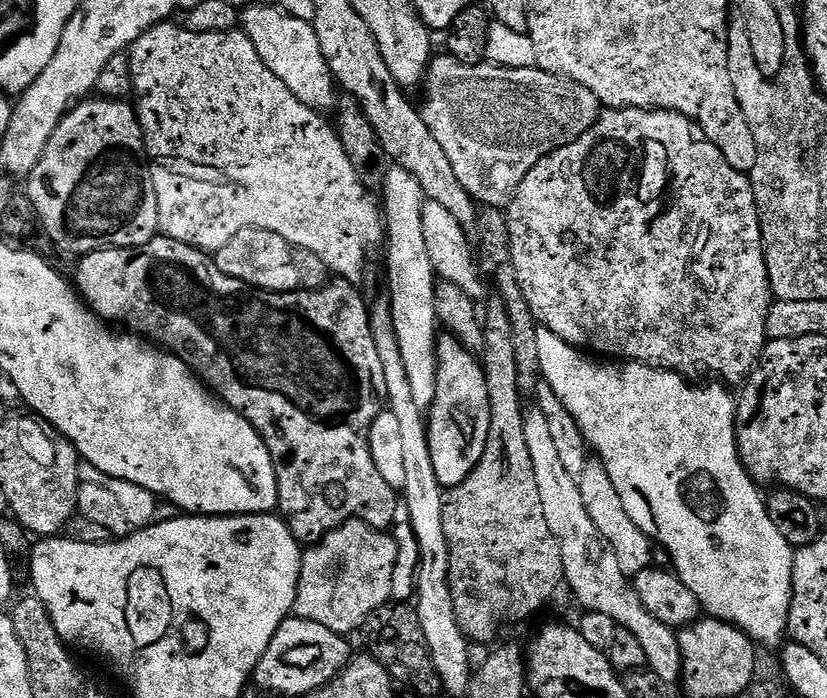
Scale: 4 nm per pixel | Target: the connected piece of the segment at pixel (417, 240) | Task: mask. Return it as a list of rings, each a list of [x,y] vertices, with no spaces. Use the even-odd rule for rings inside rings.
[[[399,166],[389,167],[382,189],[382,215],[388,248],[386,299],[392,307],[394,334],[398,338],[398,350],[402,350],[402,362],[406,365],[406,378],[410,381],[414,402],[419,408],[427,410],[434,402],[434,390],[438,390],[438,321],[434,310],[438,277],[434,262],[430,262],[422,231],[422,206],[425,199],[422,186],[414,174]]]

